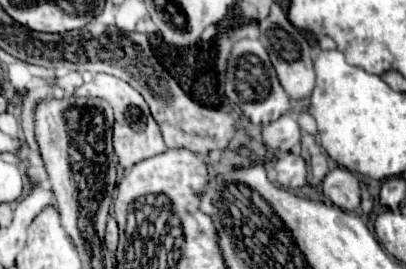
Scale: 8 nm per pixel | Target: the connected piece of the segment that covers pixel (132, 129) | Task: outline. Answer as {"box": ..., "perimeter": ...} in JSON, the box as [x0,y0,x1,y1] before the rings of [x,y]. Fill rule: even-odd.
{"box":[74,74,168,168],"perimeter":[[[96,74],[92,78],[92,82],[84,84],[82,88],[78,88],[74,92],[74,96],[98,96],[98,98],[106,100],[114,108],[114,116],[116,116],[116,124],[114,124],[114,152],[116,152],[116,156],[118,156],[118,160],[120,160],[120,164],[124,168],[130,168],[136,162],[142,162],[146,158],[152,158],[152,156],[162,154],[164,150],[168,150],[168,146],[162,140],[160,128],[158,128],[156,120],[152,118],[152,114],[148,110],[148,104],[140,96],[140,92],[136,92],[124,80],[114,78],[110,74]]]}

